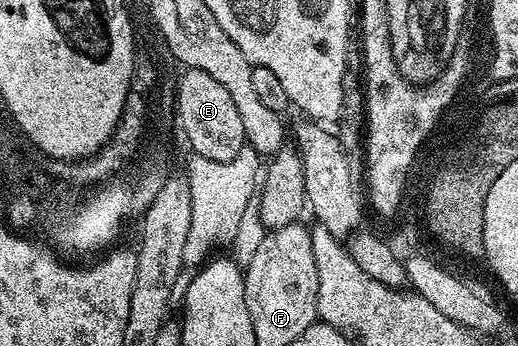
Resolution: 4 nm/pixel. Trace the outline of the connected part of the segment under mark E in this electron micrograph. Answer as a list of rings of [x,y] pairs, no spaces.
[[[185,69],[180,79],[175,79],[176,106],[175,121],[178,130],[184,133],[186,141],[192,145],[192,154],[206,156],[206,160],[234,160],[238,152],[244,147],[244,129],[242,128],[242,116],[238,116],[238,107],[234,105],[234,99],[214,76],[201,70]]]

